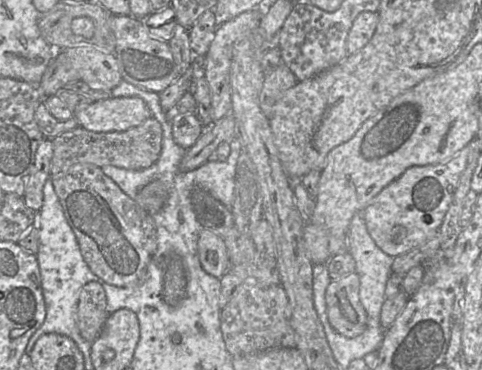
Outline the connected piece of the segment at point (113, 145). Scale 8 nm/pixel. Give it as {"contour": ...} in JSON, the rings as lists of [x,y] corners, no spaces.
{"contour":[[[153,117],[122,132],[93,132],[79,126],[54,137],[52,144],[52,176],[67,172],[69,167],[78,163],[98,167],[111,165],[127,170],[142,170],[151,166],[159,157],[162,146],[162,127]]]}

